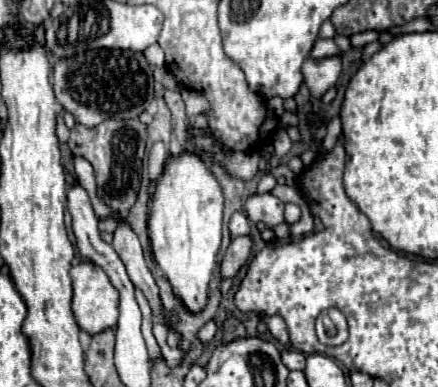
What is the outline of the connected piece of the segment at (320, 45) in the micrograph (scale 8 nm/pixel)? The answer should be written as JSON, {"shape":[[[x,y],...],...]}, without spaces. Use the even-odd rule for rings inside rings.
{"shape":[[[319,38],[311,50],[311,56],[313,58],[323,58],[323,56],[335,56],[335,54],[341,54],[341,50],[335,46],[333,40],[325,40],[325,38]]]}

